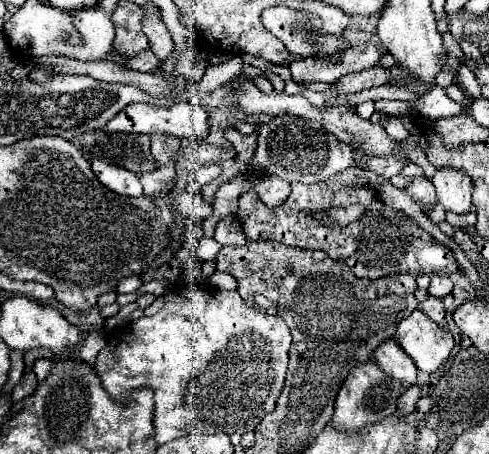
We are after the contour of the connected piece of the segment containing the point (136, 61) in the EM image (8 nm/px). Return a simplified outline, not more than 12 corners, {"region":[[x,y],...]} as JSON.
{"region":[[150,50],[130,58],[126,68],[150,72],[158,66],[158,58]]}

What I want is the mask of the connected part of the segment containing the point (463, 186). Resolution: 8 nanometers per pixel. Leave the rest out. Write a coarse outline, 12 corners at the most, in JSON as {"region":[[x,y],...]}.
{"region":[[438,168],[438,200],[458,214],[470,210],[472,180],[466,172]]}

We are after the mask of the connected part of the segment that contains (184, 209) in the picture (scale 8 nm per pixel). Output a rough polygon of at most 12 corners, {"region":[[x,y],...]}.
{"region":[[190,192],[176,194],[172,200],[182,216],[208,218],[212,206]]}

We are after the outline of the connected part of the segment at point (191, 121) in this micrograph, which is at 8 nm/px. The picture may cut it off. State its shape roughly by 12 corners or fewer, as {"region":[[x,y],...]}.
{"region":[[130,104],[106,132],[166,132],[180,140],[208,136],[208,112]]}

